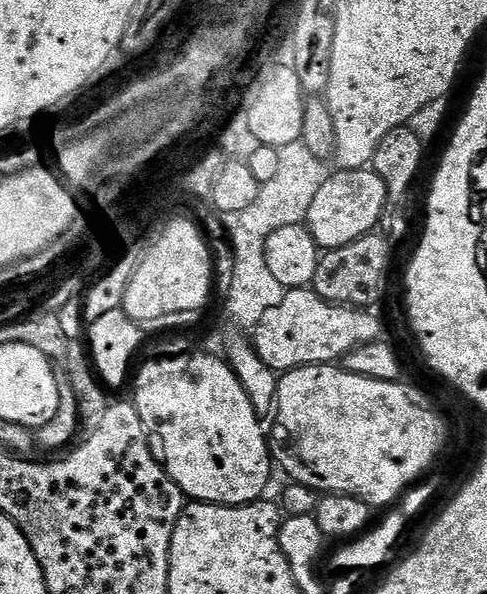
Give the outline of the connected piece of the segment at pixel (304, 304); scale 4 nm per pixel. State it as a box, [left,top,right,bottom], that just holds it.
[252,287,382,374]

